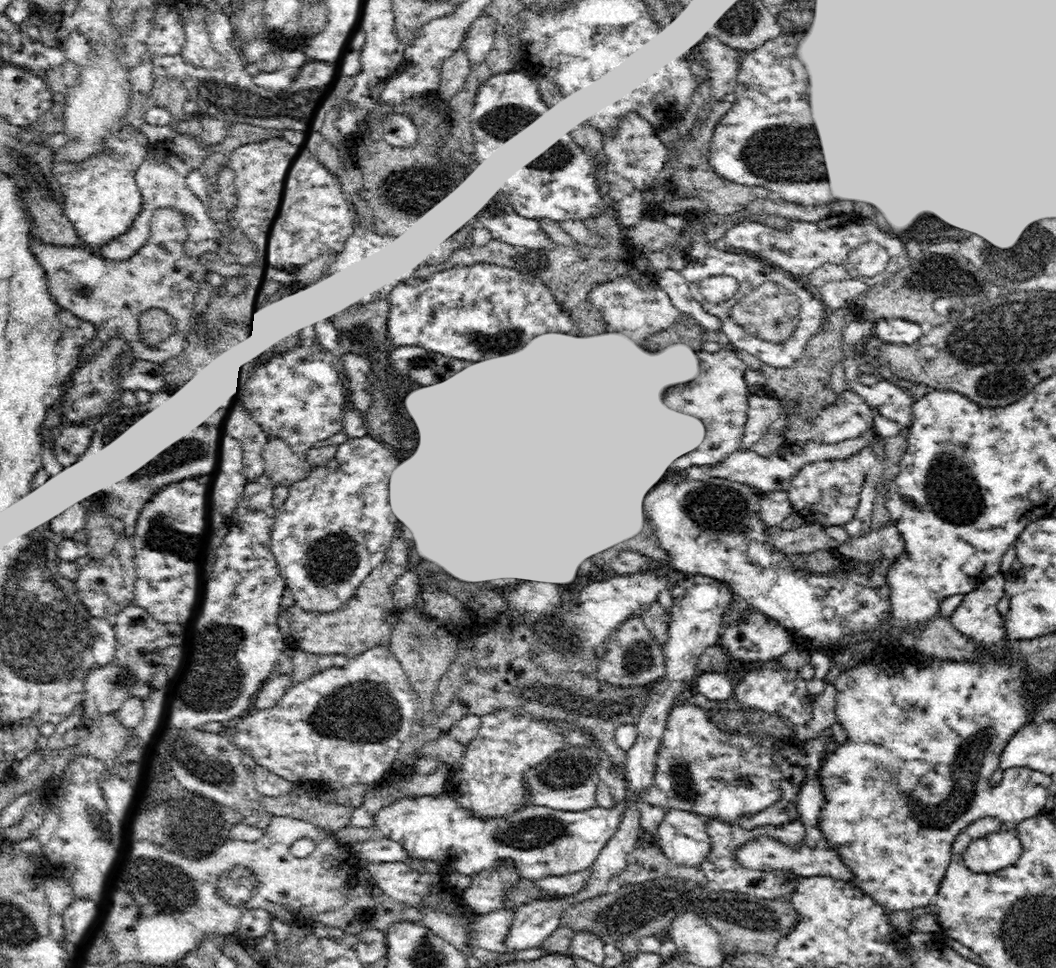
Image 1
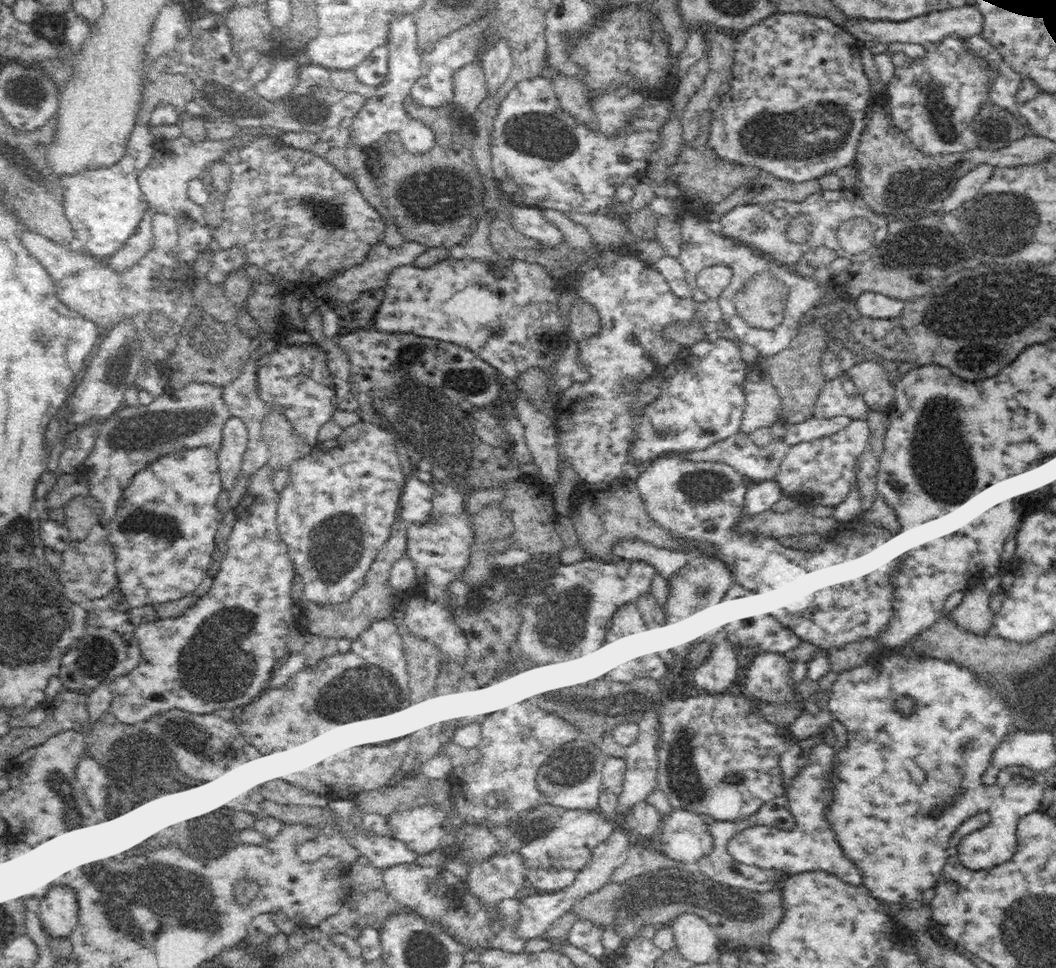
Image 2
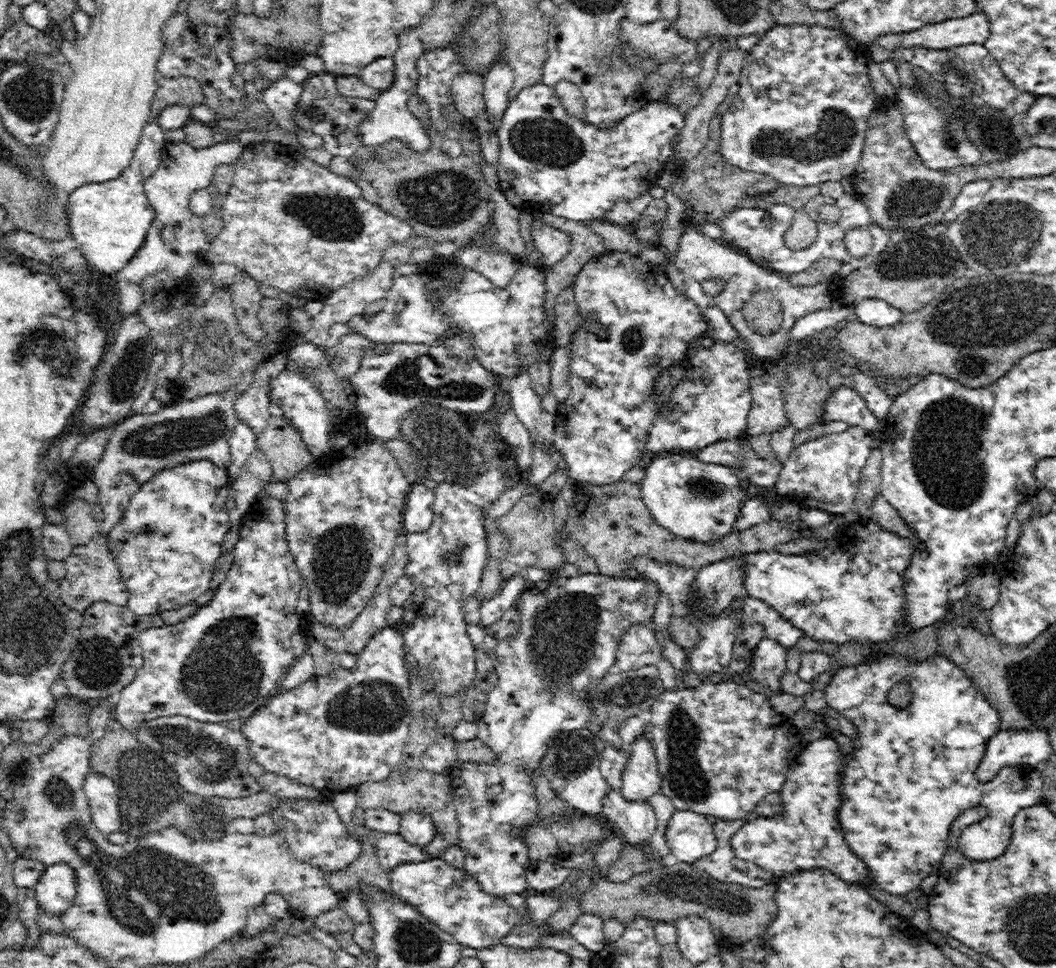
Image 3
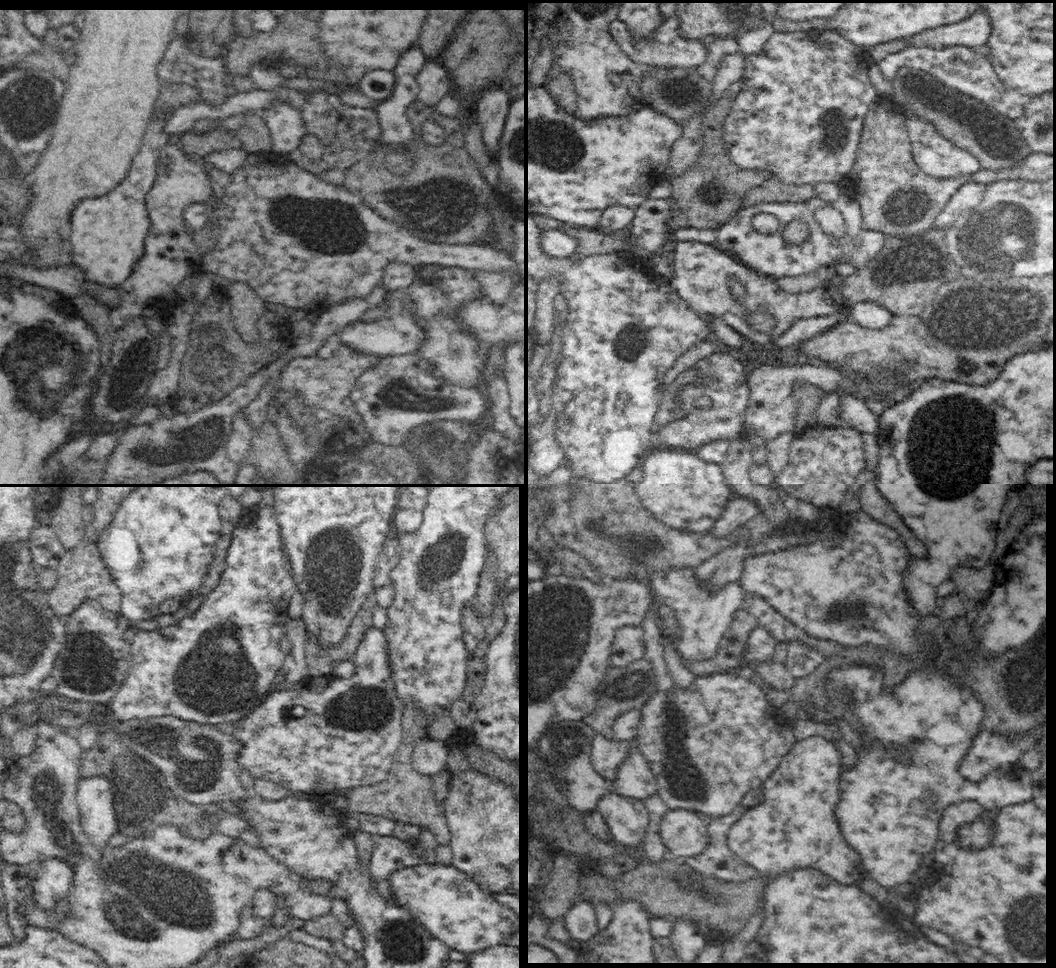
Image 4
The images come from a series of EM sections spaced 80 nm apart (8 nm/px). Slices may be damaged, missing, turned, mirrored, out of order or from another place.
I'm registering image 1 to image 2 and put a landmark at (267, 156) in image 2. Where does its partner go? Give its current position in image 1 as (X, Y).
(272, 154)

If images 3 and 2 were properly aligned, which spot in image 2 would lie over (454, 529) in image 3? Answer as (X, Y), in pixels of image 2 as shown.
(449, 517)

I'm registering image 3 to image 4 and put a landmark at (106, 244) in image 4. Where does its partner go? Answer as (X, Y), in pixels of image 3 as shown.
(110, 235)

